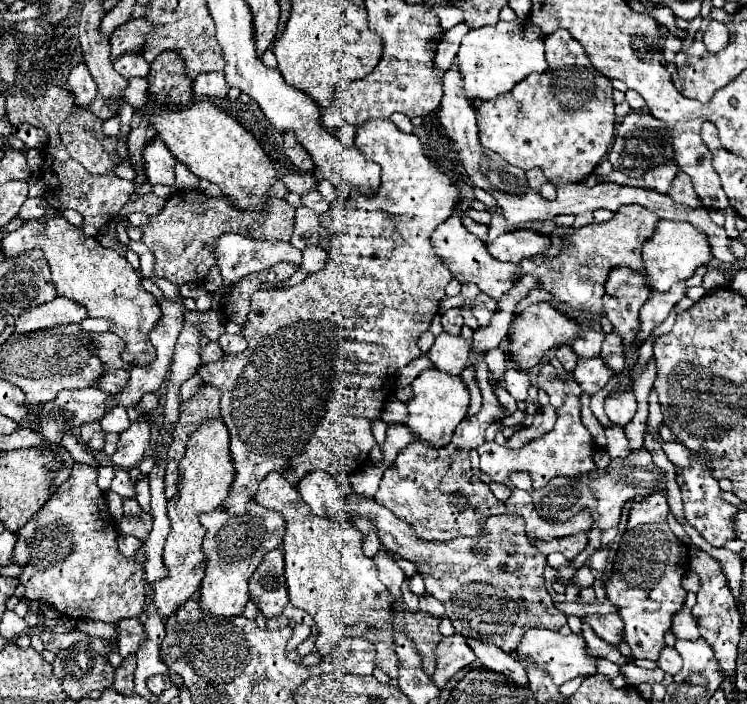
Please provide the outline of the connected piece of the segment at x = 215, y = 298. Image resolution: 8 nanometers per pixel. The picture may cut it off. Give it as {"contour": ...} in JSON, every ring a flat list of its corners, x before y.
{"contour":[[227,233,227,235,217,239,215,253,217,253,217,265,221,269,223,285,221,285,219,291,215,291,211,295,211,311,221,311,221,305,225,305,225,301,229,299,231,287,241,277,245,277,249,273,255,273,255,271,261,271,261,269,267,269,267,267,273,267,279,261,289,261,289,263,295,263,295,265,301,263,301,251,293,249,291,243,285,243,285,241,257,241,257,239,249,239,249,237,233,235,233,233]]}

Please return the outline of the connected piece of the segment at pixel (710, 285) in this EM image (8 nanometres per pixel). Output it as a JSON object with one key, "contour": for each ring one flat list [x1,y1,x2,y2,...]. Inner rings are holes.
{"contour":[[709,269,709,271,705,273,705,277,703,277,701,287,703,287,705,291,711,291,711,289,717,289,717,287,727,287,727,281,725,281,725,277,723,277,721,271]]}

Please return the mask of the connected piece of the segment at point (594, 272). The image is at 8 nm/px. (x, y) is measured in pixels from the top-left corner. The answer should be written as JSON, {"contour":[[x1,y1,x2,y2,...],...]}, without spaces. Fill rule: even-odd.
{"contour":[[623,205,613,215,613,219,609,219,605,223,591,223,591,225,579,227,579,229,567,227,567,225,557,227,557,229,565,231,563,247,559,249,559,253,553,259,549,257,547,251,537,257,529,257,529,259,521,261,521,269,523,269,523,273,531,273,531,275,539,277,541,287,545,291,553,293,553,297,557,301,563,301,563,303,571,305,573,309,591,311,591,313,601,315,603,313,601,297,605,293,603,285,605,285,609,271,613,267,627,265,627,267,643,273,641,245,653,233,657,221,659,221,659,217,647,209,641,209,641,205]]}

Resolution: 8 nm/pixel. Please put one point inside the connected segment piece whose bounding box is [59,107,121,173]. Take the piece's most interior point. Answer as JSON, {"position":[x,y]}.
{"position":[75,133]}

